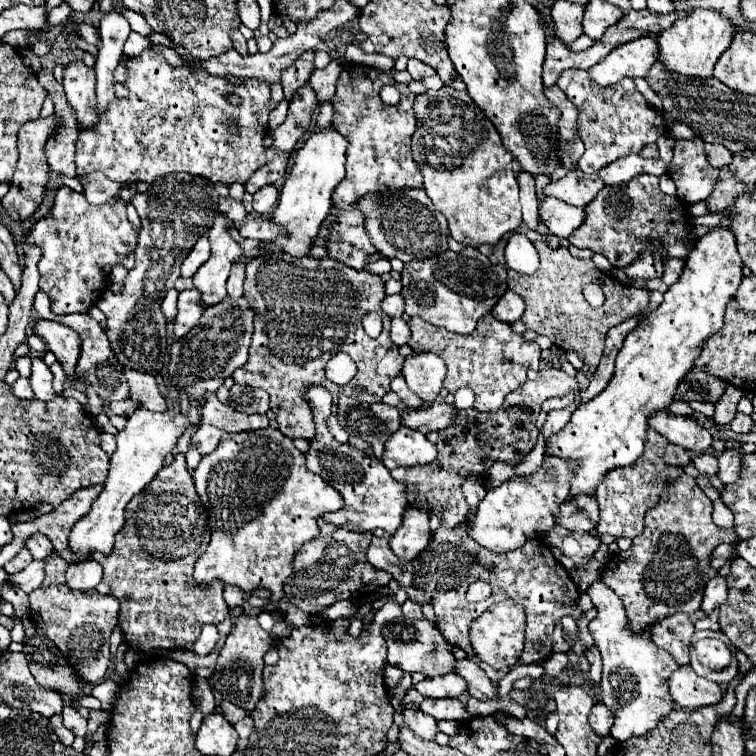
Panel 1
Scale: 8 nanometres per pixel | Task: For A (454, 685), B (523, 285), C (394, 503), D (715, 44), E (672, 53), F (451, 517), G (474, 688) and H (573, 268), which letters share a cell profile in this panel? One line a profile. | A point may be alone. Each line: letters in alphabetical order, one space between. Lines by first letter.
A
B H
C
D E
F
G

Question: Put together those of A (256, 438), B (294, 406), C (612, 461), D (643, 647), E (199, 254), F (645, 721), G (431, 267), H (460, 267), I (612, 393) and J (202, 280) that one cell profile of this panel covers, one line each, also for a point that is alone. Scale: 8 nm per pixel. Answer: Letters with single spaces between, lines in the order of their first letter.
A
B
C I
D F
E
G H
J

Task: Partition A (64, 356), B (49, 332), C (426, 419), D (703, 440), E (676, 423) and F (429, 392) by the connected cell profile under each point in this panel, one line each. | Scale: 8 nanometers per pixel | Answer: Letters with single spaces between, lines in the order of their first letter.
A B
C
D E
F

